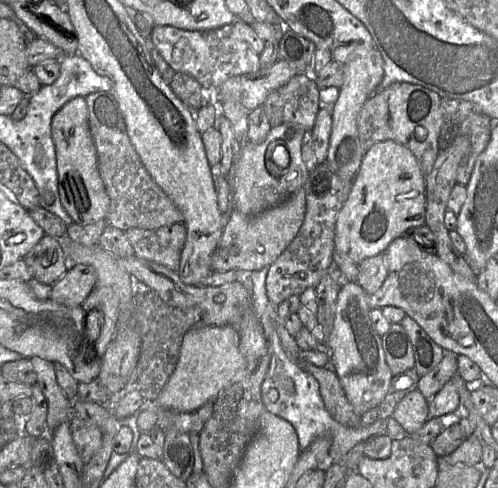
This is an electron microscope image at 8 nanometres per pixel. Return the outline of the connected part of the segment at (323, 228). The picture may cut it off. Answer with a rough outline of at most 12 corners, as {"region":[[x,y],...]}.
{"region":[[325,162],[303,185],[303,221],[269,265],[279,305],[329,273],[352,180]]}

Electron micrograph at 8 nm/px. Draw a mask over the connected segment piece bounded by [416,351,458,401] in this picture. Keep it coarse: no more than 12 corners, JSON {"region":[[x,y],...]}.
{"region":[[456,355],[419,377],[416,388],[429,401],[455,374]]}

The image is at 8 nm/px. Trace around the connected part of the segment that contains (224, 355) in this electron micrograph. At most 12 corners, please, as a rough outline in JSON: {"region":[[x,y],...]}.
{"region":[[232,326],[183,338],[158,406],[195,412],[245,375]]}

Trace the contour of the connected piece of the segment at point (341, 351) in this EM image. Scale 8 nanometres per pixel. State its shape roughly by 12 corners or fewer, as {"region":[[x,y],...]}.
{"region":[[339,289],[329,366],[359,417],[393,377],[368,294]]}

